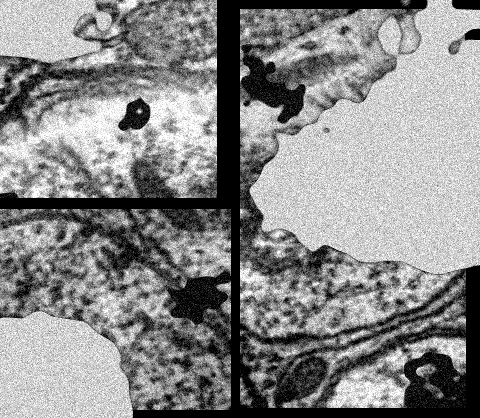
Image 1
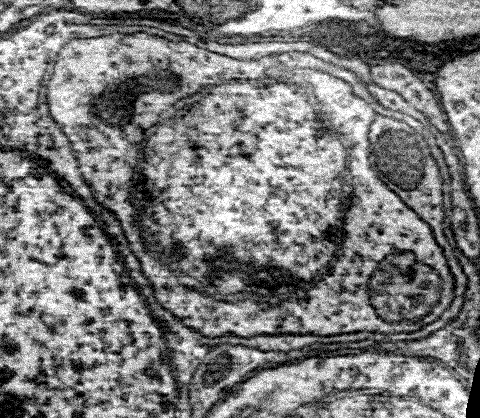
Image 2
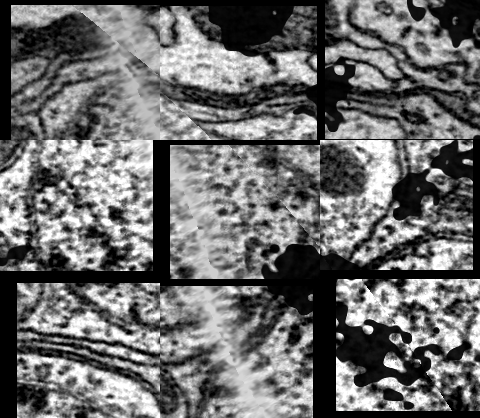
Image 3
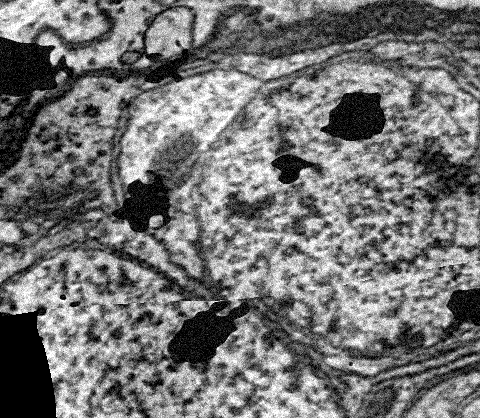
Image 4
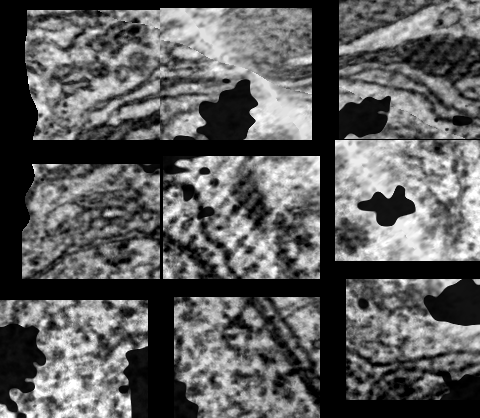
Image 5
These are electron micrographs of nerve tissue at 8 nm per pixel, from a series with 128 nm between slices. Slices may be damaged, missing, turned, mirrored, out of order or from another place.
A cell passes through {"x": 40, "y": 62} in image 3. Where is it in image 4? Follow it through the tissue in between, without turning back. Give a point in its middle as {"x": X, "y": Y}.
{"x": 479, "y": 60}

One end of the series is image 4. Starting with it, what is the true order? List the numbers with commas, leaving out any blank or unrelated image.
4, 3, 2, 5, 1

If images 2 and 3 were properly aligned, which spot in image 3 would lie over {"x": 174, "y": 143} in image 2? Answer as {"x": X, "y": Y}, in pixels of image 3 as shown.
{"x": 253, "y": 184}

